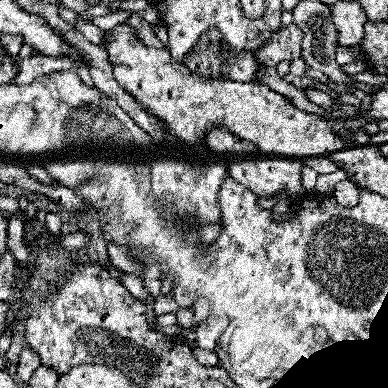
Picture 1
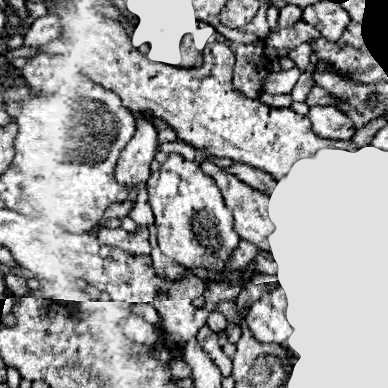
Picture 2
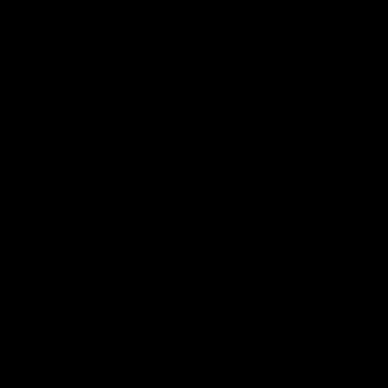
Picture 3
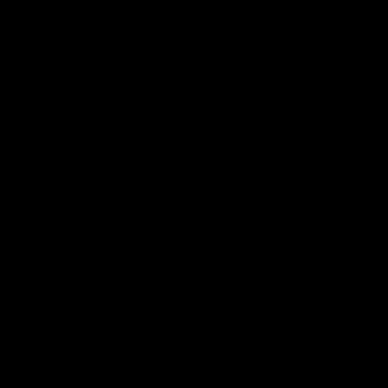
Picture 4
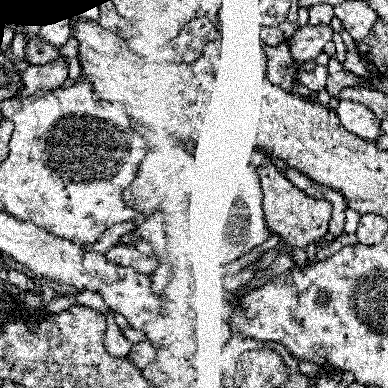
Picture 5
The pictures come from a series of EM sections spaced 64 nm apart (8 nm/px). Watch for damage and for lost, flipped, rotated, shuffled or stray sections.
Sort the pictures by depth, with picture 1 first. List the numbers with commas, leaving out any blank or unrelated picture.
1, 5, 2

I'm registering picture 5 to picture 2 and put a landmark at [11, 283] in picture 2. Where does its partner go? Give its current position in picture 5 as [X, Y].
[15, 285]

